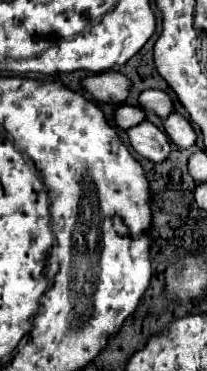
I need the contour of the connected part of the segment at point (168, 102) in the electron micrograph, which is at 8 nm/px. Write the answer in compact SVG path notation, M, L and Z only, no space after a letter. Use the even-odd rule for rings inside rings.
M144 90L138 98L142 108L150 108L154 110L160 118L166 118L174 112L174 102L170 98L170 94L162 92L162 90Z

